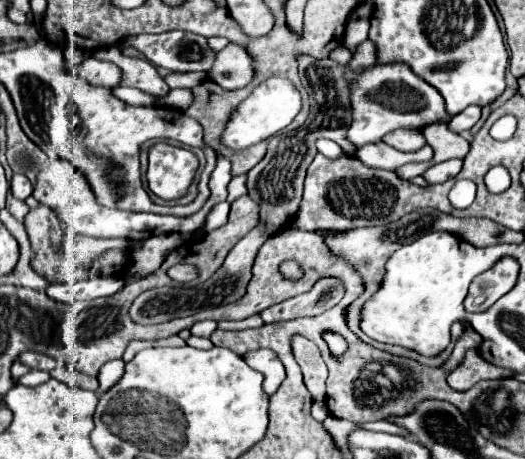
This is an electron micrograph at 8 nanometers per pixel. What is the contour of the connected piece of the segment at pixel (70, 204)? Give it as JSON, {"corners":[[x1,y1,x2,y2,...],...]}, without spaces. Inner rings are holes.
{"corners":[[223,157,217,159,217,167,211,173,213,175,213,187,211,187,211,197,209,201,203,205,203,209,191,217,165,217,165,215,153,215,153,213,131,213,131,211,121,211,121,209,107,209,97,205,93,191,89,189,89,183,85,181,83,175,79,175,69,161,63,159,53,159,47,163,47,167,43,171,39,171,37,175,37,183,33,185,33,197,47,205,49,209,55,211,55,215,61,219,61,223,65,223,65,229,75,231,75,233,83,233,83,235,91,235,91,237,125,237,125,239,145,239,149,237,153,231,159,233,195,233,197,229,203,227,205,217,209,213,209,209,221,201,227,199,227,185,231,181,231,163]]}

